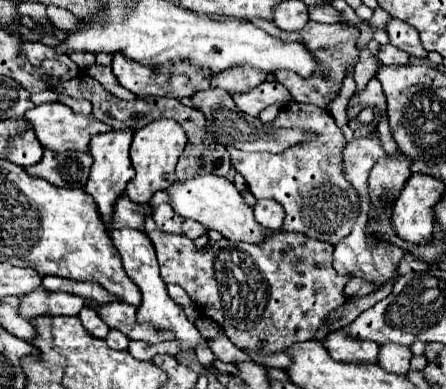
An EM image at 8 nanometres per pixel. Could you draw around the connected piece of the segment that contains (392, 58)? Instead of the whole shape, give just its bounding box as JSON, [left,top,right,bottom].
[377,44,409,66]

